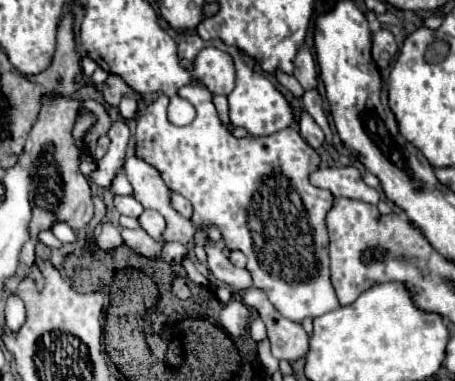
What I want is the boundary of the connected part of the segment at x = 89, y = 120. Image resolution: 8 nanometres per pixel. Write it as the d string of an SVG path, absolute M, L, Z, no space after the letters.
M83 112L83 114L81 114L81 118L75 122L73 136L75 136L75 138L81 142L81 138L87 134L87 130L93 126L93 122L95 122L93 114L89 114L89 112Z

